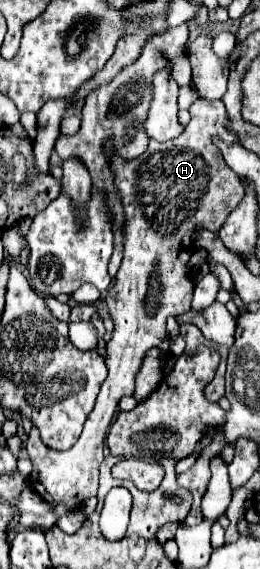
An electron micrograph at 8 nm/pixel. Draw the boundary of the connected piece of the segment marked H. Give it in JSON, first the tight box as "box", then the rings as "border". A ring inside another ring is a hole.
{"box":[27,100,243,510],"border":[[[195,100],[189,108],[191,122],[171,142],[149,140],[149,148],[137,162],[127,162],[107,148],[111,166],[115,170],[115,186],[121,192],[123,208],[127,214],[127,242],[123,250],[123,262],[115,276],[113,288],[107,292],[105,302],[109,304],[115,330],[111,340],[105,344],[105,364],[109,376],[101,386],[97,404],[87,418],[79,440],[65,452],[51,450],[39,438],[35,426],[27,438],[27,452],[33,464],[29,486],[37,490],[43,500],[51,506],[65,504],[69,510],[77,510],[87,498],[97,492],[101,450],[113,420],[119,400],[135,392],[135,378],[143,364],[145,354],[151,348],[161,352],[161,372],[169,360],[169,342],[165,340],[165,322],[171,314],[185,314],[191,310],[193,282],[187,274],[187,262],[193,254],[193,228],[201,224],[205,228],[221,228],[227,214],[243,198],[243,186],[239,176],[225,164],[221,152],[213,146],[211,138],[219,136],[229,144],[239,144],[235,134],[225,126],[227,112],[221,100],[207,102]],[[65,460],[69,468],[65,472]]]}

